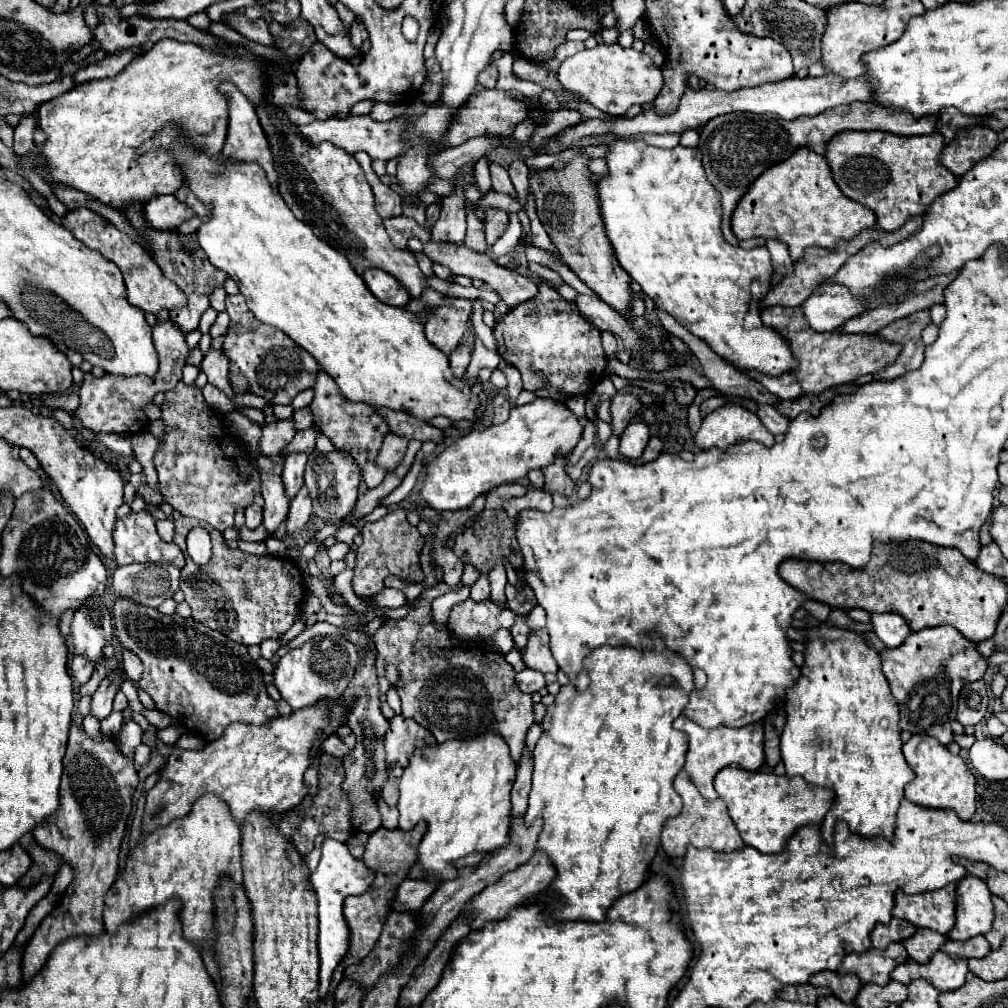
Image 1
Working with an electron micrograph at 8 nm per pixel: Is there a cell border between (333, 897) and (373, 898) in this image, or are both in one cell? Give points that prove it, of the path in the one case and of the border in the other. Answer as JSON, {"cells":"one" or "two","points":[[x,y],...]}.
{"cells":"two","points":[[347,952],[350,930],[343,916],[344,901],[346,897],[352,895],[363,895],[371,887],[375,877],[374,872],[368,869],[361,859]]}

